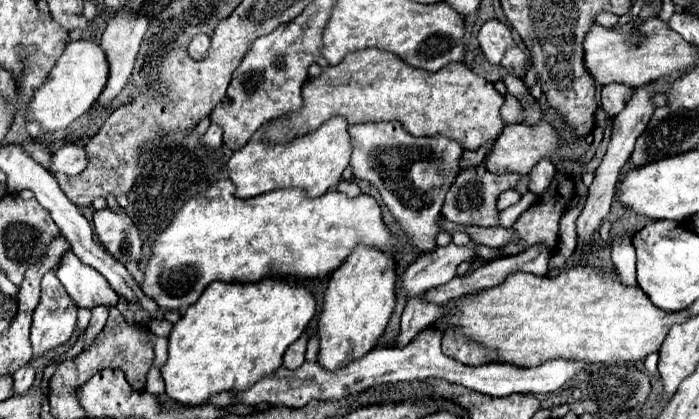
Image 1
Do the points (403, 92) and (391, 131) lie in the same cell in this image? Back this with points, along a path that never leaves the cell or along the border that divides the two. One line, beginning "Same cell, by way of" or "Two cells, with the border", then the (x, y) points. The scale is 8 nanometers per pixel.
Two cells, with the border (349, 125), (364, 122), (398, 121), (404, 127), (404, 130), (412, 134), (412, 136), (434, 137), (444, 135), (457, 140), (465, 149)

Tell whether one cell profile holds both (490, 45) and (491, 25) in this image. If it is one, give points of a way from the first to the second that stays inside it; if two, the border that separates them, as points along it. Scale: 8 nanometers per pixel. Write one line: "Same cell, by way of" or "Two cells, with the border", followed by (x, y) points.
Same cell, by way of (487, 42)

